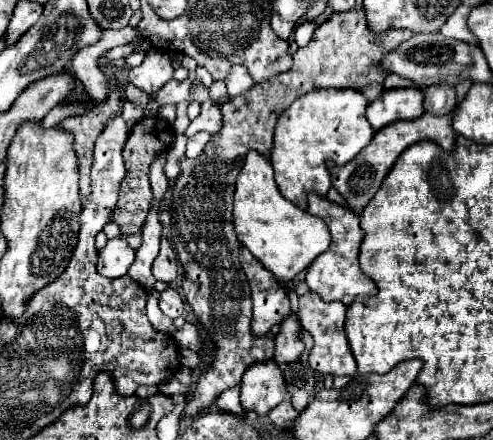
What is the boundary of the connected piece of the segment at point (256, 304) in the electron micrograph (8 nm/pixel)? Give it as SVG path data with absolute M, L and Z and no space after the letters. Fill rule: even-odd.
M241 247L239 261L251 285L251 331L253 335L265 335L273 325L279 325L291 313L289 297L283 289L283 283L277 283L277 279L273 279L273 275L261 267L261 261L255 259L247 247Z

